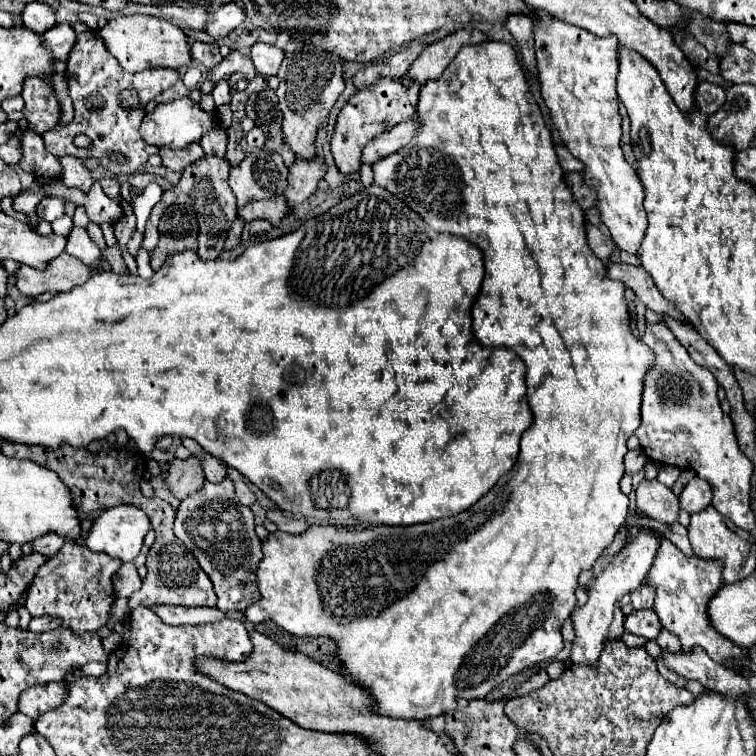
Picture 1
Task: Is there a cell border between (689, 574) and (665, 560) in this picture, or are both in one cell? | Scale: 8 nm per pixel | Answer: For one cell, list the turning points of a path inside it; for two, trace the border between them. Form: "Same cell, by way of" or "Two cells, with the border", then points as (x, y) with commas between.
Same cell, by way of (677, 571)

